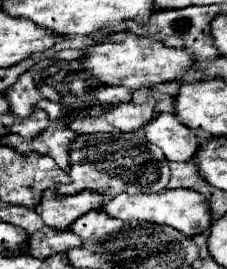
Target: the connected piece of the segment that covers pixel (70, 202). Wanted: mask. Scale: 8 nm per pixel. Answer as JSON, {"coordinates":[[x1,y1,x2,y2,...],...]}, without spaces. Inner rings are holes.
{"coordinates":[[51,189,43,191,41,197,41,219,45,225,53,229,67,229,71,221,81,217,83,213,91,209,101,209,105,197,99,193,91,193,89,189,83,189,75,195,57,195,51,193]]}

